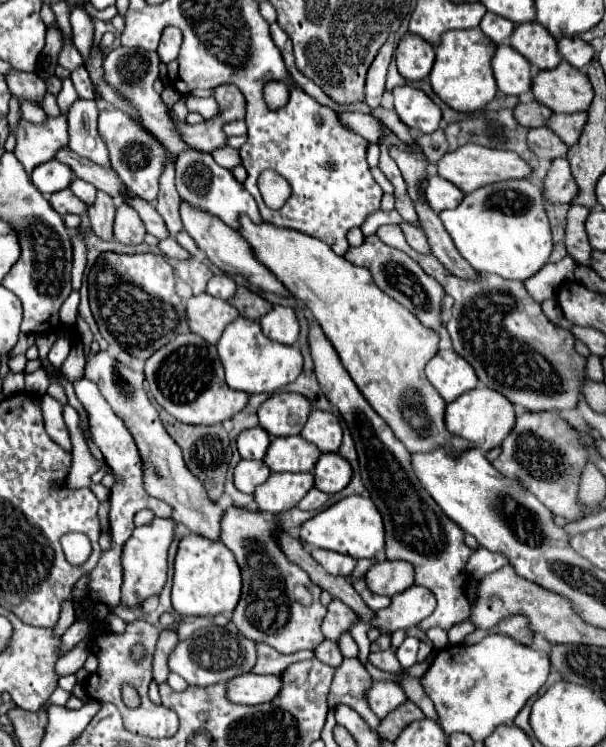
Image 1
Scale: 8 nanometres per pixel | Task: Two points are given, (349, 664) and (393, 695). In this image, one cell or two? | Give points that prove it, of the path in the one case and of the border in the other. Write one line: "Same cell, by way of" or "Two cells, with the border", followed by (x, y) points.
Two cells, with the border (373, 681), (372, 688), (369, 688), (369, 692), (366, 693), (366, 698), (367, 700), (369, 700), (369, 706), (372, 708), (372, 711), (381, 720)

